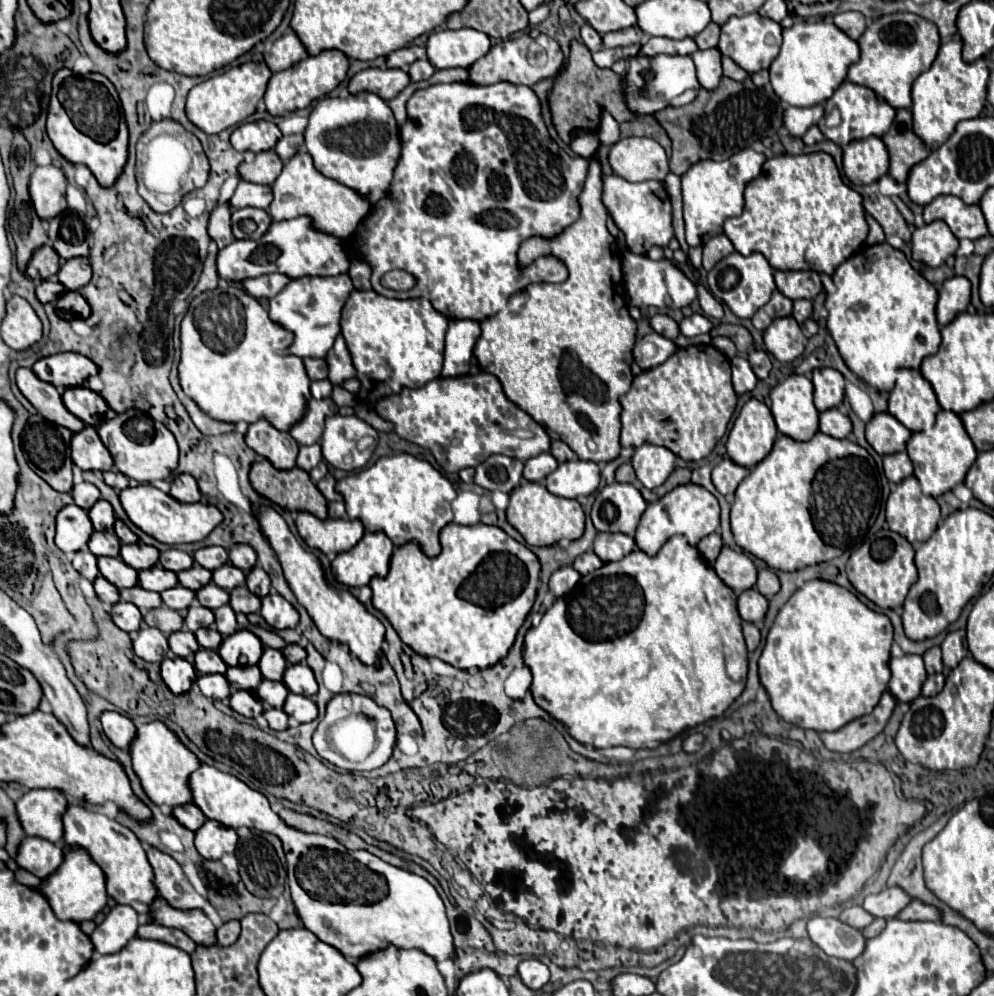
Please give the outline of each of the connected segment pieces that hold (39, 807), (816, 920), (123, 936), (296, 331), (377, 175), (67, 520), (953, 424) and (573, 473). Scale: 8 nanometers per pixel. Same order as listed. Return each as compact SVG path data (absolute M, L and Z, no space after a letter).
M30 789L18 801L16 809L26 835L60 843L64 835L62 817L70 799L56 789Z
M812 917L806 925L808 937L826 955L852 961L864 951L864 937L858 929L826 917Z
M116 905L106 919L90 935L92 945L102 955L120 951L132 937L136 937L138 913L130 905Z
M306 275L300 279L292 279L276 297L272 297L268 305L270 319L294 335L294 341L286 349L286 353L302 359L324 357L340 333L340 311L352 291L354 285L348 275L336 277Z
M356 93L356 95L350 95L346 99L326 97L326 99L318 101L308 117L304 139L306 139L306 149L314 159L314 167L322 175L336 179L336 181L360 191L362 195L366 195L370 199L370 203L376 203L380 197L388 195L392 173L394 173L394 167L398 163L402 143L400 143L400 129L394 121L390 107L378 95Z
M68 505L58 511L54 541L66 555L72 555L76 551L86 551L92 533L94 527L88 519L88 513L78 505Z
M940 411L932 429L912 433L908 441L908 457L914 465L914 475L922 485L922 493L934 499L944 495L946 491L952 491L958 483L964 481L976 455L976 447L970 441L960 417L952 411Z
M566 461L558 465L556 471L552 471L544 485L550 493L566 499L578 499L582 495L590 495L598 489L600 483L600 471L594 461Z

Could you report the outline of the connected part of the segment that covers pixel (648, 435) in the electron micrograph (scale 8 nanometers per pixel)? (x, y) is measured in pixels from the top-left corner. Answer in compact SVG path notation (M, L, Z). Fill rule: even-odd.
M690 345L678 349L666 363L640 373L622 403L622 447L642 443L668 447L684 461L700 461L726 433L736 407L730 381L730 361L712 345Z

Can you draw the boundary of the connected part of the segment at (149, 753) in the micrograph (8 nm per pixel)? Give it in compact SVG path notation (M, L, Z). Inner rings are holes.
M152 721L136 727L136 735L130 743L130 757L132 769L138 775L140 785L152 803L176 807L192 801L188 789L188 775L196 771L196 767L200 767L200 761L176 739L176 735L162 721Z

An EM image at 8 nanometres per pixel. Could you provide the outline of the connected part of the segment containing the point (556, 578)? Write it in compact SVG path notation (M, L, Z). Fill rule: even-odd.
M560 567L552 577L550 577L550 591L556 597L564 597L572 587L580 581L580 573L574 567Z

